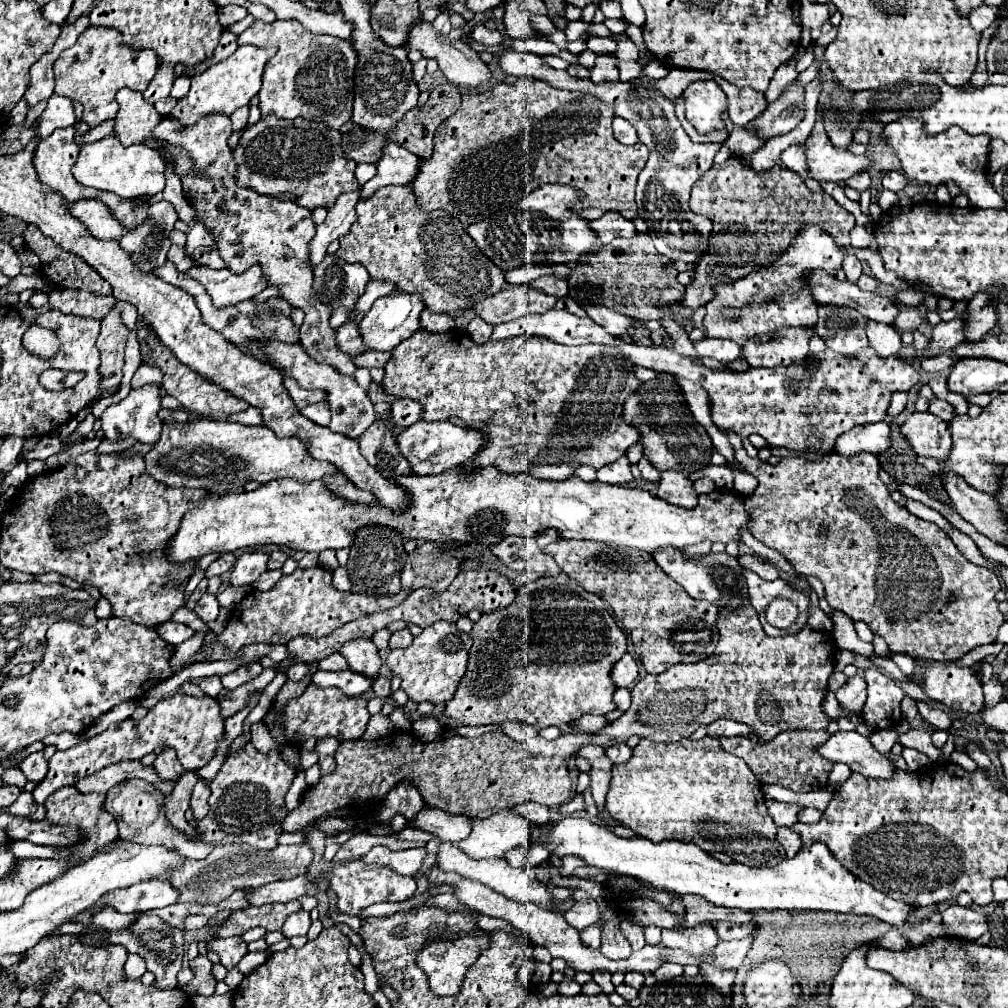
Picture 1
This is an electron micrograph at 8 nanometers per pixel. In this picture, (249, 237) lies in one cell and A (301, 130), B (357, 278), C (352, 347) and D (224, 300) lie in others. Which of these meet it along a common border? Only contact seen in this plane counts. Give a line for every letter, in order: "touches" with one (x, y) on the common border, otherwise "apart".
A: touches (264, 193)
B: touches (322, 302)
C: touches (339, 346)
D: touches (247, 269)

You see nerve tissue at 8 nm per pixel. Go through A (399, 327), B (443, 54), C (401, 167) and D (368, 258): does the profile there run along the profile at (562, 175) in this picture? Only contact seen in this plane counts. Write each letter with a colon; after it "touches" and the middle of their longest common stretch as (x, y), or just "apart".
A: apart
B: touches (477, 91)
C: touches (416, 171)
D: touches (435, 208)

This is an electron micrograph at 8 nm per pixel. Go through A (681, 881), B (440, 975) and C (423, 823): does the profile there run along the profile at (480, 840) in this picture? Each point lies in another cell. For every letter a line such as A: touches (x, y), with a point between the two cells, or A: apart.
A: touches (530, 835)
B: apart
C: touches (470, 831)

